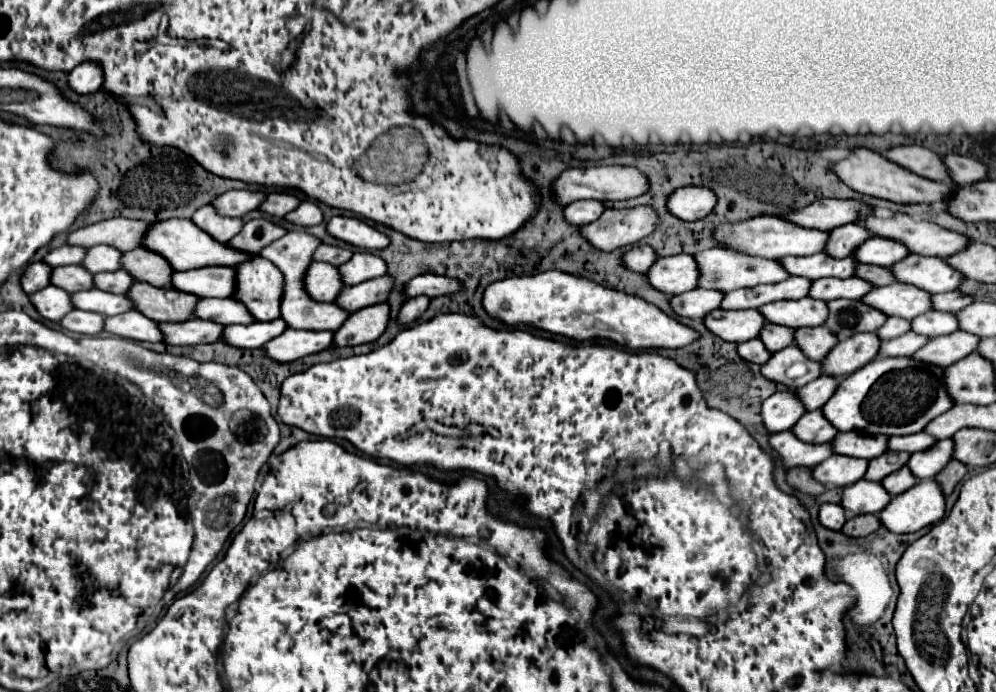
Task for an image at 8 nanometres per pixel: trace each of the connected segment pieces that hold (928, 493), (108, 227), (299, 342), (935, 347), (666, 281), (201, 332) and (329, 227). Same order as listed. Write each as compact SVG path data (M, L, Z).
M934 479L920 481L908 491L892 497L892 501L882 509L878 519L882 525L896 533L914 533L928 527L944 517L946 499Z
M106 219L68 233L66 243L86 249L102 243L126 253L134 247L140 247L140 233L144 233L144 227L148 227L148 223L140 223L134 219Z
M286 329L280 337L268 341L262 349L268 355L268 359L274 359L278 363L292 363L296 359L302 359L304 355L312 355L328 349L332 345L332 337L334 333L330 331Z
M954 331L950 335L930 339L922 349L918 349L912 355L912 359L920 361L920 363L938 365L938 367L948 367L948 365L964 359L972 351L976 351L978 341L980 339L976 339L976 335L968 335L964 331Z
M692 255L658 257L648 269L646 277L654 289L666 295L678 295L696 287L696 261L692 259Z
M188 319L182 323L158 323L162 331L162 341L166 345L200 345L214 343L220 339L222 329L218 323Z
M344 215L332 217L326 223L326 231L332 237L336 237L348 245L354 245L360 249L370 249L370 251L384 249L390 243L390 239L386 235L382 235L380 231L376 231L374 227L366 225L364 221L360 221L356 217L344 217Z

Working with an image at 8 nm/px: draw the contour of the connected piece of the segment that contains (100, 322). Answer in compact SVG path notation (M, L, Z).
M70 311L60 319L62 329L72 331L72 333L82 333L82 335L98 335L104 329L104 315L90 313L90 311Z

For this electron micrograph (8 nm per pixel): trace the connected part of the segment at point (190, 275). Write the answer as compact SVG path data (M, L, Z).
M200 267L190 271L174 271L172 287L196 297L232 297L236 279L232 267Z

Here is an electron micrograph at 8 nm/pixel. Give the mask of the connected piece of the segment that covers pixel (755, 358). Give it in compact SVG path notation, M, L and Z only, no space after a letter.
M750 339L750 341L744 341L738 345L738 355L744 359L744 361L750 361L750 363L758 363L758 365L764 365L768 359L770 359L770 353L764 351L764 345L760 343L760 339Z

